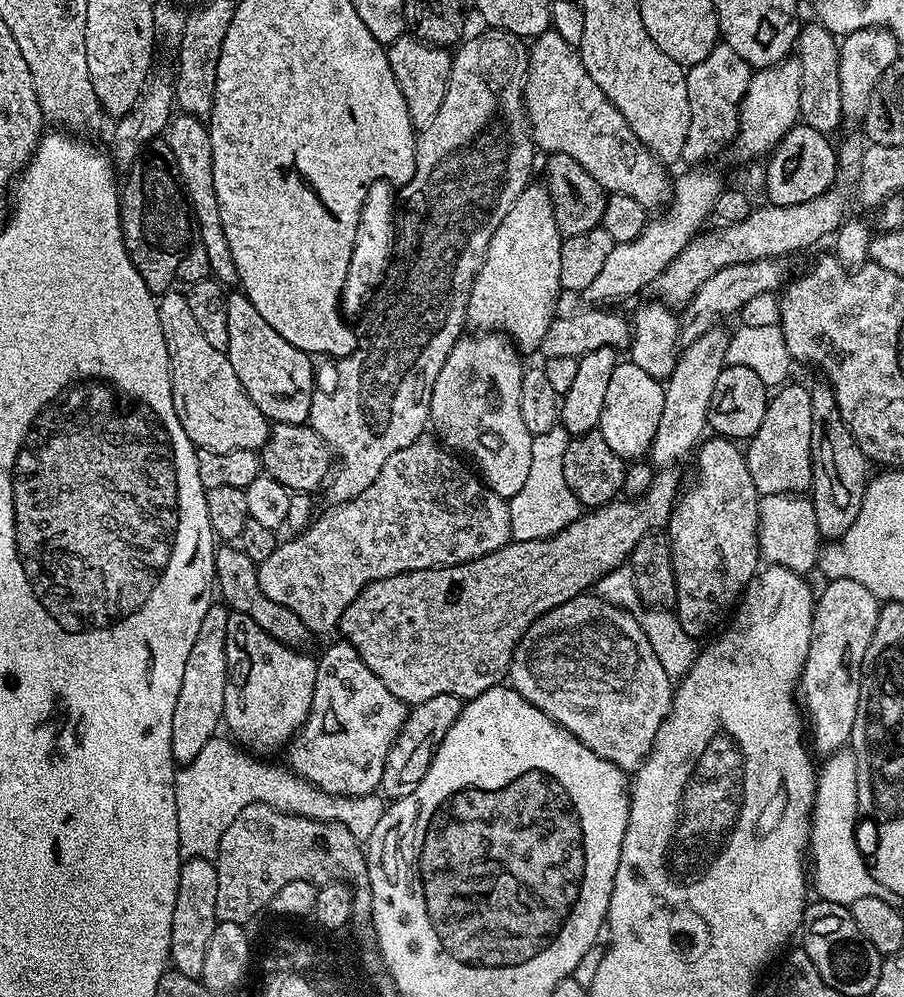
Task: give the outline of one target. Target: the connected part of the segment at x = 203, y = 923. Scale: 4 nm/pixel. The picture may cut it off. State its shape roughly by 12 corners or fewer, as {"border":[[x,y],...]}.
{"border":[[211,859],[181,863],[170,964],[199,978],[218,923]]}

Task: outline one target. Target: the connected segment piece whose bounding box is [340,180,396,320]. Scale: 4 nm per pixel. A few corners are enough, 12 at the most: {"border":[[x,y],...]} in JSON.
{"border":[[368,187],[340,298],[363,313],[391,267],[395,187]]}

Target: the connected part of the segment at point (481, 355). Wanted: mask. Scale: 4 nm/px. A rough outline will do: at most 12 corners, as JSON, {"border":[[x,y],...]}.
{"border":[[503,334],[457,340],[430,424],[505,498],[530,474],[526,368]]}

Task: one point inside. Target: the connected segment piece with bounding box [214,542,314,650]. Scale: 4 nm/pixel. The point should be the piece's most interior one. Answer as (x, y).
(236, 574)

